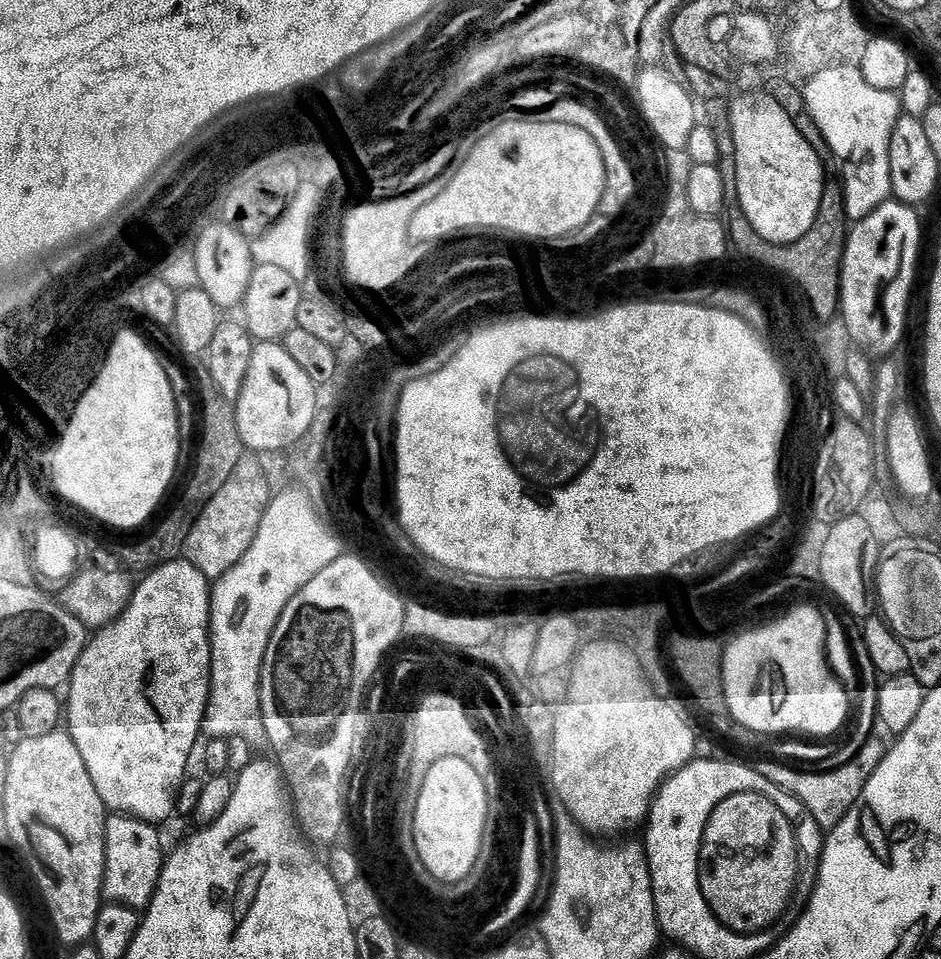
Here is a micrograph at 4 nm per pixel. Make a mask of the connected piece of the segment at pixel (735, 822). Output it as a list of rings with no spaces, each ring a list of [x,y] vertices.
[[[739,792],[729,800],[723,800],[710,814],[706,822],[704,837],[700,843],[700,889],[702,898],[710,910],[726,926],[735,932],[755,934],[767,932],[772,923],[783,914],[792,900],[796,888],[796,875],[800,872],[800,856],[796,853],[796,832],[793,821],[788,819],[778,806],[774,806],[771,796]]]

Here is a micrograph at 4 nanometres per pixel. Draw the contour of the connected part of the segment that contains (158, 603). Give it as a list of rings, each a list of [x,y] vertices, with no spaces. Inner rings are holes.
[[[161,563],[141,584],[135,585],[132,598],[124,607],[123,614],[117,620],[107,624],[105,628],[99,629],[88,640],[73,668],[71,679],[66,685],[66,691],[68,691],[68,696],[66,692],[66,731],[78,746],[78,754],[82,754],[82,762],[86,762],[90,782],[94,782],[94,790],[98,790],[98,798],[102,798],[105,809],[112,814],[132,816],[135,820],[145,820],[148,824],[157,826],[163,825],[162,822],[168,815],[173,815],[181,785],[186,780],[184,771],[188,768],[188,755],[195,750],[196,739],[202,736],[204,711],[208,709],[208,691],[212,685],[212,675],[210,674],[210,666],[212,665],[210,581],[192,564],[176,563]]]

